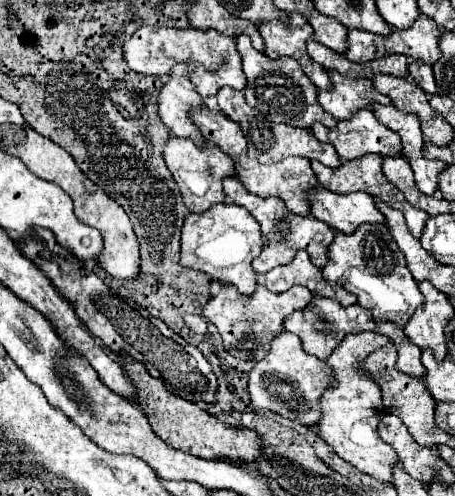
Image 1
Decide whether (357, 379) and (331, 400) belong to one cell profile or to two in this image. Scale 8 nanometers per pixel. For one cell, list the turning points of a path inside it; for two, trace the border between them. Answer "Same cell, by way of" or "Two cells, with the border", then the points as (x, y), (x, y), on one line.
Same cell, by way of (343, 390)

